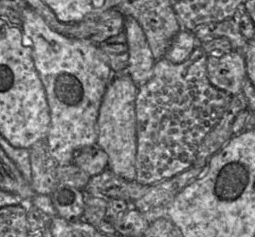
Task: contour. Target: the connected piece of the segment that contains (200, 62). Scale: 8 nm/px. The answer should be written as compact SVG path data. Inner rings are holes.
M199 45L185 61L178 64L163 57L155 61L150 80L138 88L135 100L137 139L135 181L137 183L150 186L171 179L192 167L202 140L228 108L232 96L209 82L207 60L208 54Z

